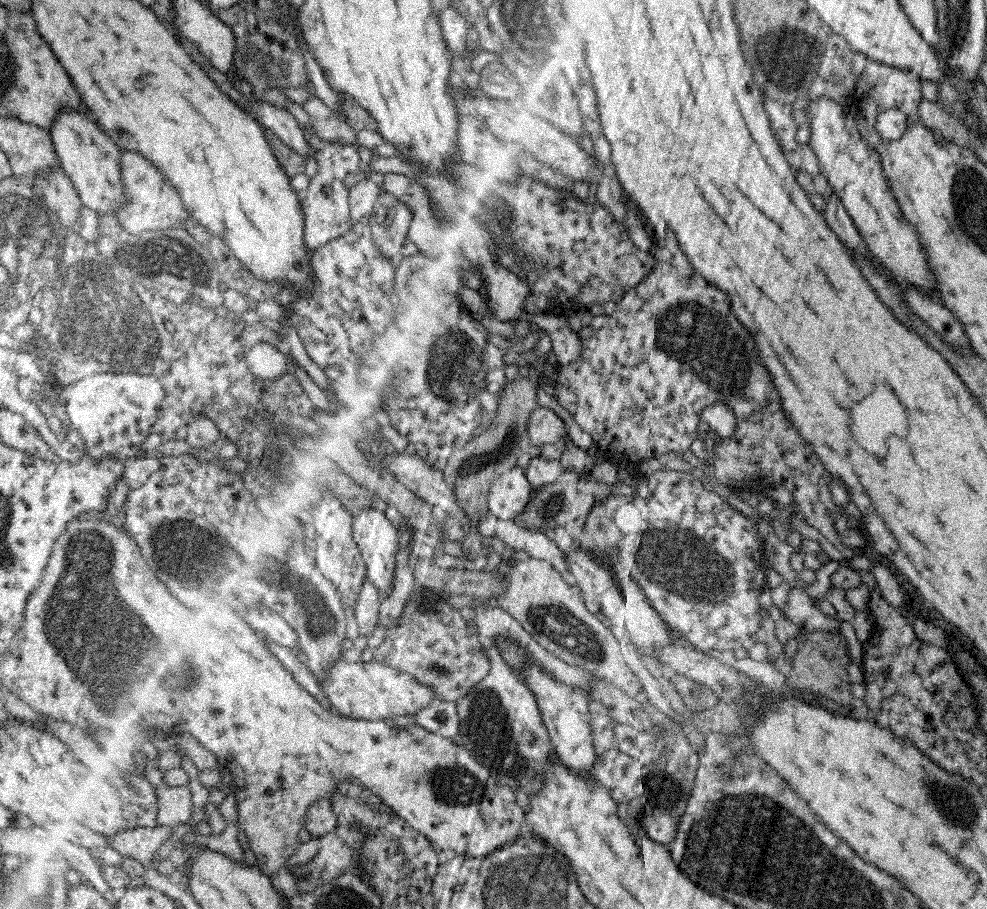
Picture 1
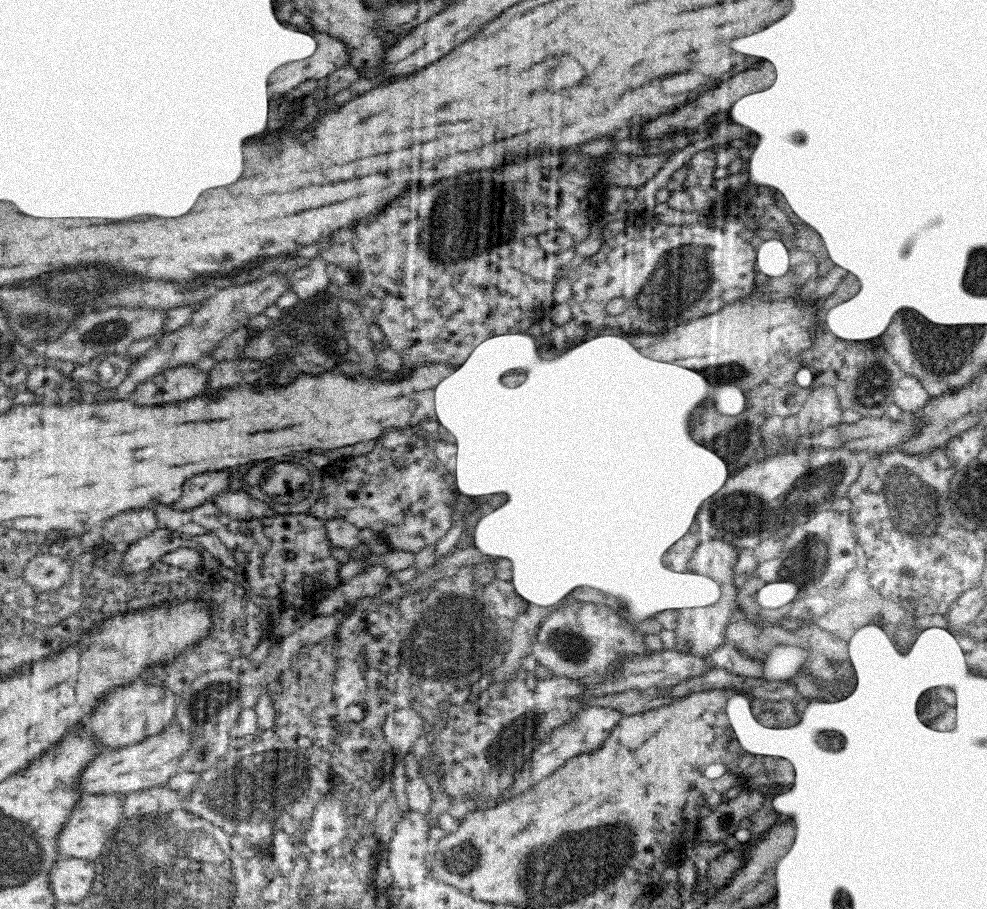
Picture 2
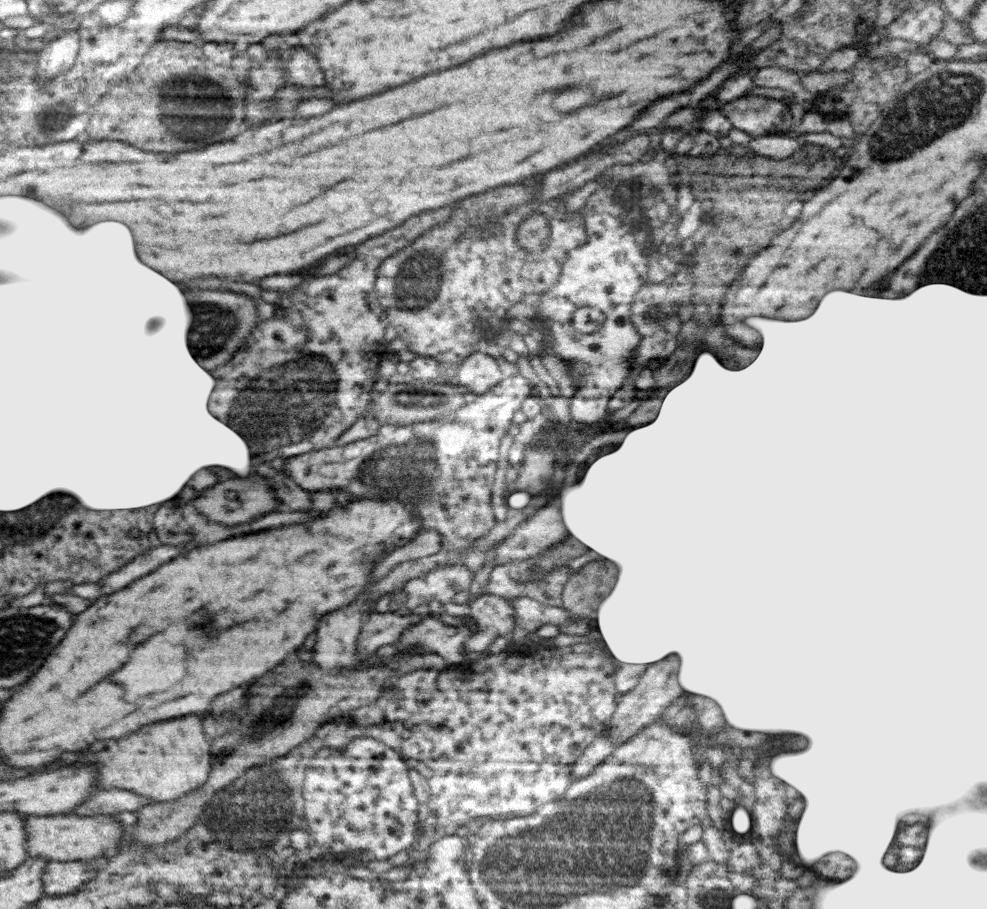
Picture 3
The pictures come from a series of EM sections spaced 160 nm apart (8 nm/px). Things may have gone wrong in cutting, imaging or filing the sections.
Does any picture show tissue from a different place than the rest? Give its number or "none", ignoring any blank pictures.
none

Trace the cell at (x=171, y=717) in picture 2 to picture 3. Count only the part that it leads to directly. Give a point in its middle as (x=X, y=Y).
(x=168, y=759)

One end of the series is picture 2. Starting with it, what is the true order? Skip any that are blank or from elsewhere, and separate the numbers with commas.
2, 1, 3

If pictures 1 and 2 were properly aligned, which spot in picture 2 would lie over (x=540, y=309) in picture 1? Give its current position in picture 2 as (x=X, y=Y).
(x=355, y=383)

